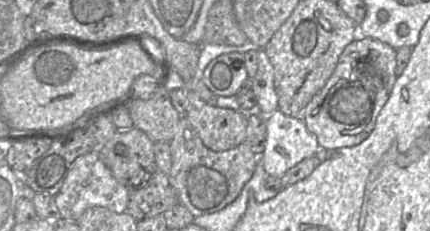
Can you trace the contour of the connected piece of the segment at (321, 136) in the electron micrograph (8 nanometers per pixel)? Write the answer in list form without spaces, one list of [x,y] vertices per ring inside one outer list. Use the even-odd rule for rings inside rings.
[[[357,37],[349,43],[338,60],[336,68],[326,84],[312,97],[302,113],[302,119],[308,131],[314,135],[321,147],[337,150],[352,147],[363,142],[372,132],[378,114],[387,102],[389,94],[397,79],[397,50],[377,39]],[[370,57],[374,57],[373,75],[365,75],[363,65],[367,65]]]

